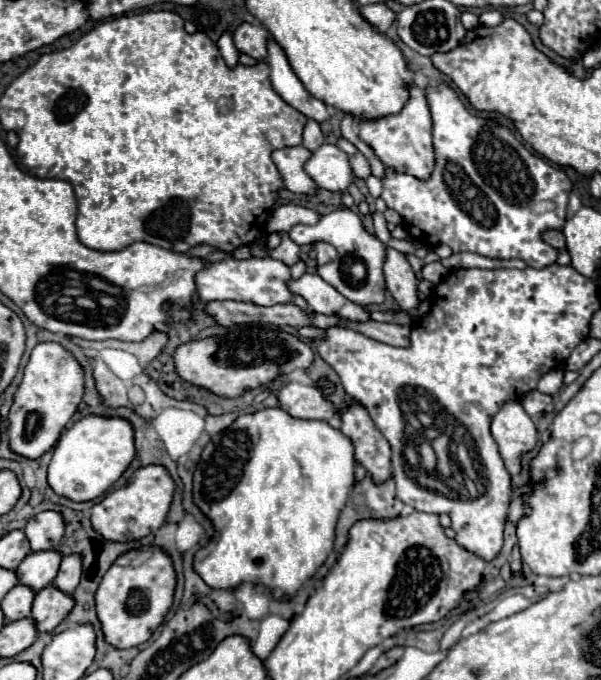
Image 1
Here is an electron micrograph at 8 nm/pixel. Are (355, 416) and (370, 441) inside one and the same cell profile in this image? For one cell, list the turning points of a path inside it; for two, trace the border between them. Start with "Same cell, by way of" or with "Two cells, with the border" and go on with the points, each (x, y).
Same cell, by way of (367, 426)

